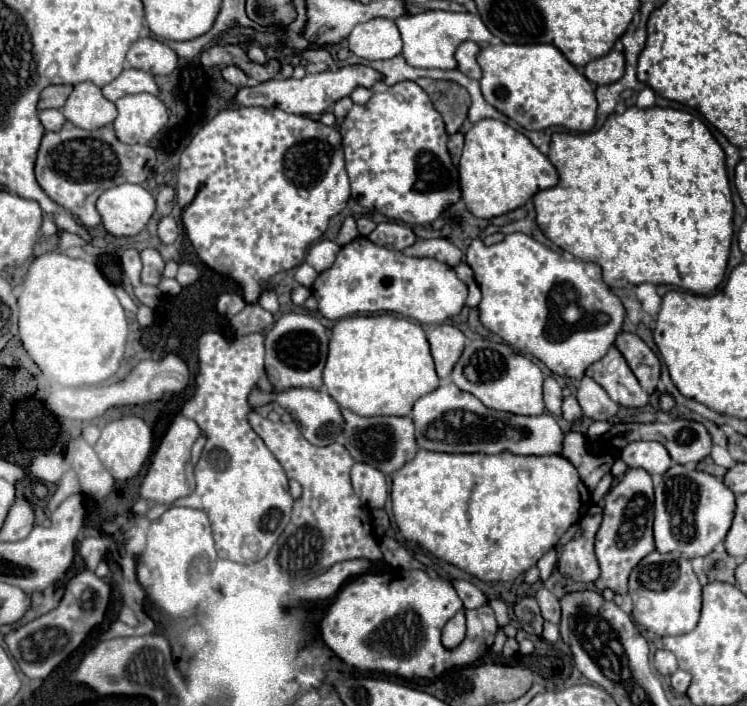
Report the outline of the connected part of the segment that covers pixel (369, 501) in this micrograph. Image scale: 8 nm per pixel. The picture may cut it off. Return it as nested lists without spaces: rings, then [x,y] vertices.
[[[357,462],[351,470],[351,482],[353,482],[355,494],[363,500],[365,506],[369,506],[369,508],[383,508],[385,506],[387,480],[377,468]]]

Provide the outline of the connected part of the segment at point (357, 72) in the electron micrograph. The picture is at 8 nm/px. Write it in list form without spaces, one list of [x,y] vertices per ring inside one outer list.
[[[343,66],[339,70],[325,70],[321,74],[307,74],[301,80],[295,78],[273,78],[269,82],[263,82],[255,88],[241,88],[235,96],[235,100],[241,106],[263,106],[263,108],[281,108],[289,114],[305,114],[305,116],[315,116],[315,114],[323,114],[331,108],[331,104],[335,104],[337,100],[349,96],[355,88],[363,86],[363,88],[371,88],[375,82],[383,80],[383,76],[369,68],[369,66]]]

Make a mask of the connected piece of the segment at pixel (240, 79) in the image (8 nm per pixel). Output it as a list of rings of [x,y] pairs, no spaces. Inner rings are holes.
[[[227,66],[227,68],[223,68],[223,78],[225,78],[229,84],[239,86],[239,88],[247,84],[245,72],[243,72],[241,68],[237,68],[237,66]]]

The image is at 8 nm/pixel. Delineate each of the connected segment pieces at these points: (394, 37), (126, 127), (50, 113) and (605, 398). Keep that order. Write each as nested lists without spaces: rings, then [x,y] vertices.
[[[373,18],[353,28],[347,38],[347,46],[359,58],[387,60],[401,54],[401,36],[393,20]]]
[[[151,94],[123,96],[115,104],[119,116],[113,122],[113,126],[115,126],[115,134],[125,144],[153,140],[169,120],[165,104]]]
[[[41,110],[39,120],[47,132],[59,132],[65,124],[65,116],[61,114],[61,110]]]
[[[583,376],[577,390],[577,400],[583,408],[583,414],[593,420],[611,420],[619,410],[619,406],[609,398],[609,394],[589,376]]]

